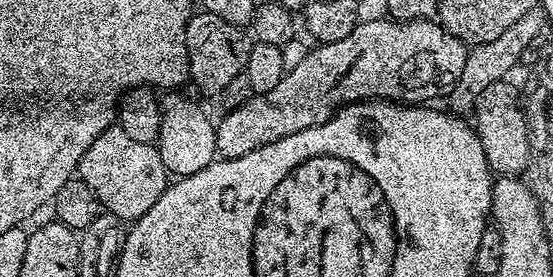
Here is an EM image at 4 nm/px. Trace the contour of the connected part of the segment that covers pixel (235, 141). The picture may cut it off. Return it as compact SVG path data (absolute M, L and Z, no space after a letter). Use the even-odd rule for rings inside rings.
M435 19L430 20L368 20L356 25L346 38L329 44L309 47L306 58L299 66L284 73L282 82L274 90L253 95L242 106L227 109L224 117L216 124L217 157L229 160L242 158L250 150L258 150L278 138L298 134L298 130L310 130L310 126L322 126L339 108L355 104L358 100L390 100L402 104L423 104L436 102L439 96L451 97L452 87L462 78L462 66L466 66L469 45L463 44L450 34Z

